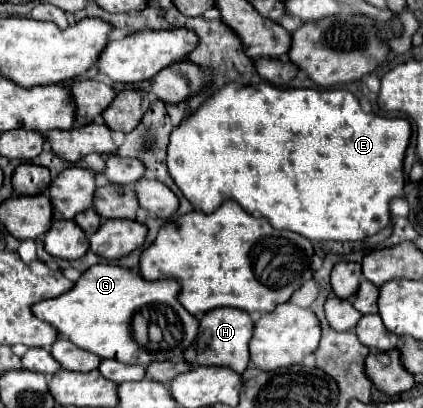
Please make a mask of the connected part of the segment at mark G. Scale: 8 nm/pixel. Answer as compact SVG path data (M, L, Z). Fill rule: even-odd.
M99 263L89 267L69 293L33 305L33 313L39 319L51 323L71 343L99 355L101 359L149 365L151 361L183 357L183 353L197 337L199 321L179 303L179 291L181 285L173 279L147 281L133 269ZM147 305L151 305L153 311L151 319L163 329L163 341L159 351L149 351L141 347L133 337L133 315Z

